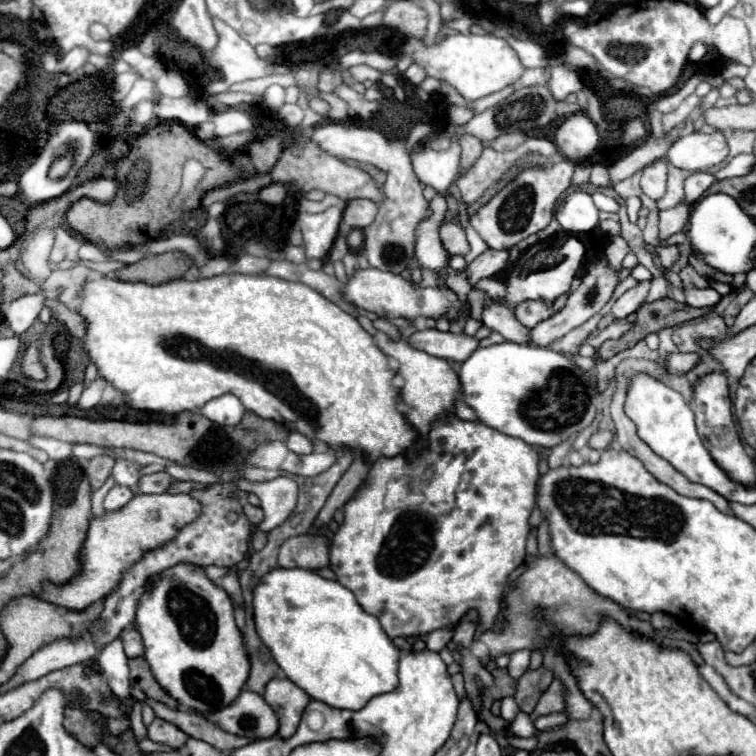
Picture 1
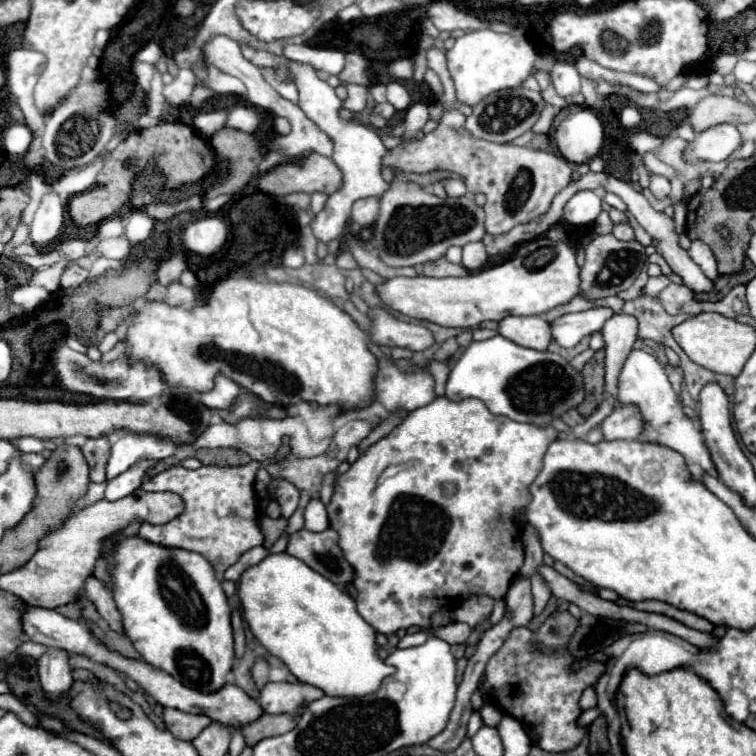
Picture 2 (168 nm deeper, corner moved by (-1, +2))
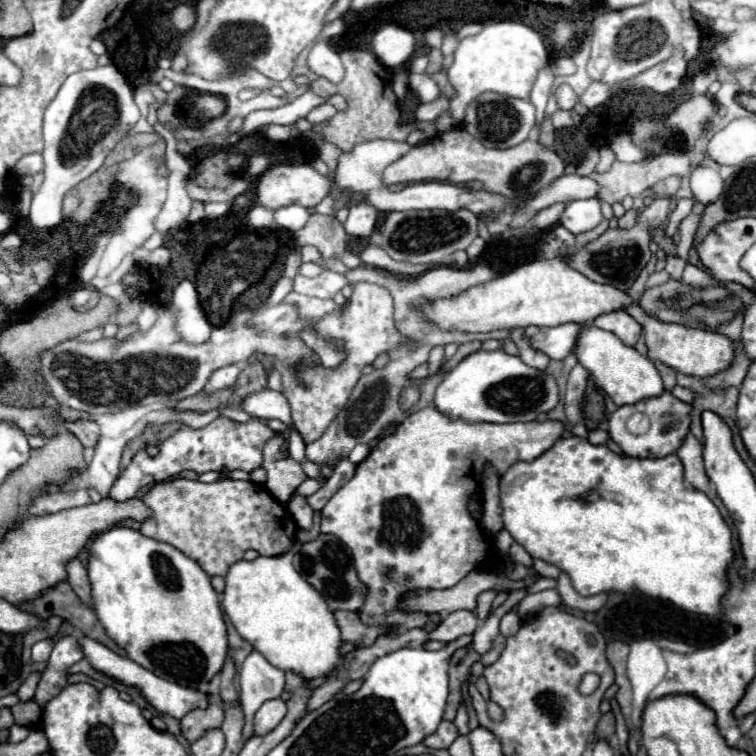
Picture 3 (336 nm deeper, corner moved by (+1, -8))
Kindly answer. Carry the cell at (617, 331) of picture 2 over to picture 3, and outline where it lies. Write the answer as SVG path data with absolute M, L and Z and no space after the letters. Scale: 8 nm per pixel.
M614 311L614 313L606 313L600 315L598 319L594 319L596 327L602 327L606 331L612 331L614 335L618 335L626 345L634 345L642 333L640 323L626 311Z

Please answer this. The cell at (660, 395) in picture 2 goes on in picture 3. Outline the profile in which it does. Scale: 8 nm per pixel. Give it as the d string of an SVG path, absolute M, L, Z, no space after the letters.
M582 325L582 331L578 333L574 345L574 353L578 363L590 373L594 383L602 387L618 407L626 403L638 403L640 399L658 397L664 391L660 373L654 367L654 363L650 363L650 359L640 355L634 347L624 345L610 331L602 331L594 325Z

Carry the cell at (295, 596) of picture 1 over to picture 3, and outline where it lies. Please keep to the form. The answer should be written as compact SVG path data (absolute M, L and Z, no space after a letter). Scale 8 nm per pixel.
M292 553L280 557L256 557L254 561L238 561L230 565L230 571L224 577L224 597L222 611L228 615L240 637L244 637L256 651L260 651L274 667L282 671L294 671L306 679L316 679L322 675L332 675L342 665L340 657L340 629L334 621L332 611L326 607L326 601L314 587L310 587L298 571L292 567Z

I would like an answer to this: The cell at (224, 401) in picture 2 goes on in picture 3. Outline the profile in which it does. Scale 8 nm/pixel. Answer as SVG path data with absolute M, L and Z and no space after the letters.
M234 363L234 365L220 367L218 371L212 373L212 377L210 377L210 381L206 383L204 391L206 391L206 393L214 393L214 391L220 391L220 389L224 389L224 387L230 387L230 385L236 381L238 373L240 373L240 367L238 367L236 363Z

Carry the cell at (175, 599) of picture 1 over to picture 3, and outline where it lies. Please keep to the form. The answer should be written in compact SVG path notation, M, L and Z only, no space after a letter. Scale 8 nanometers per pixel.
M112 527L96 535L90 545L88 579L92 585L92 603L98 621L106 627L110 639L114 639L132 661L162 679L182 683L190 689L208 691L210 679L224 665L228 639L218 593L212 589L210 577L196 561L186 557L176 547L150 539L140 531L130 527Z

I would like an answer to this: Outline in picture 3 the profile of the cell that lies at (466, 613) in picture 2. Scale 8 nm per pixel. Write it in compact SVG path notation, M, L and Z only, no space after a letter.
M484 591L482 595L478 595L478 609L476 609L476 615L478 615L480 619L486 619L486 617L488 617L488 609L490 609L494 597L496 597L496 591Z

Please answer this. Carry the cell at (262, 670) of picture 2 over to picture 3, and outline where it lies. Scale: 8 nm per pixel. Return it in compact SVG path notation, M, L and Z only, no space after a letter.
M252 651L240 669L240 701L246 717L244 737L252 737L254 731L254 713L258 707L268 701L280 697L284 691L284 671L266 661L260 651Z

